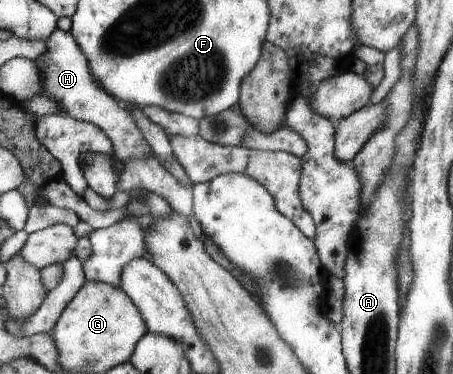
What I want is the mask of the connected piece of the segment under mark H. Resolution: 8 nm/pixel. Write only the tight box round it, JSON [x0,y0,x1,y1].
[37,29,155,163]

